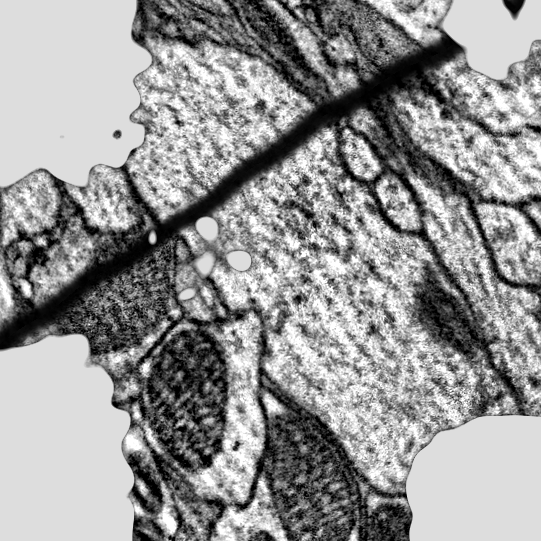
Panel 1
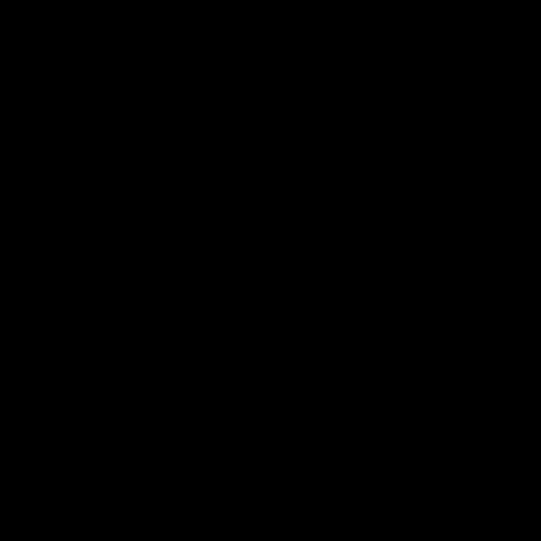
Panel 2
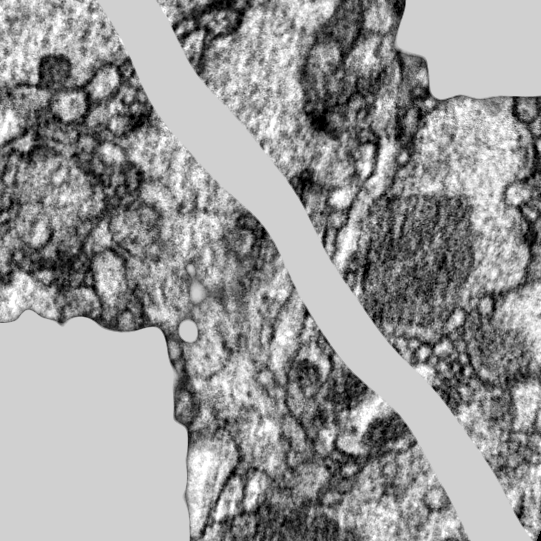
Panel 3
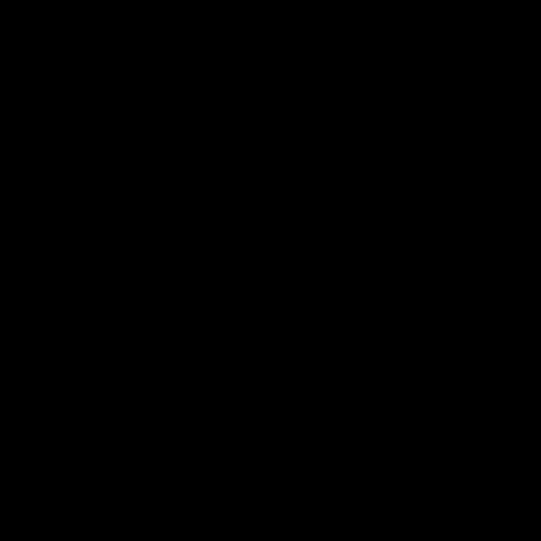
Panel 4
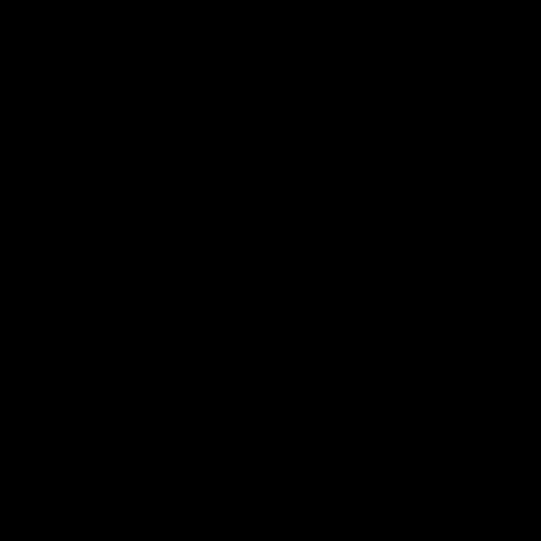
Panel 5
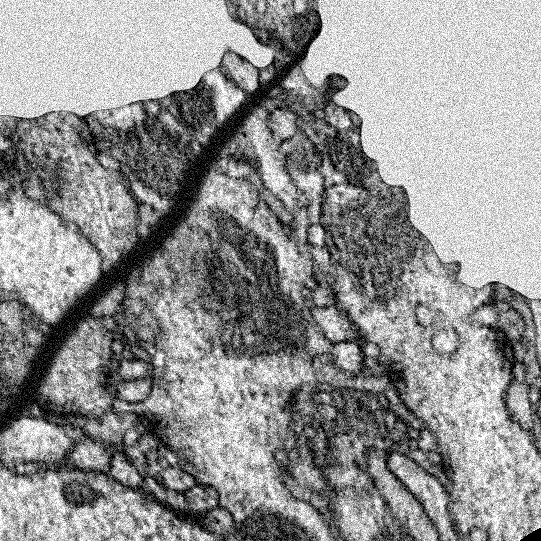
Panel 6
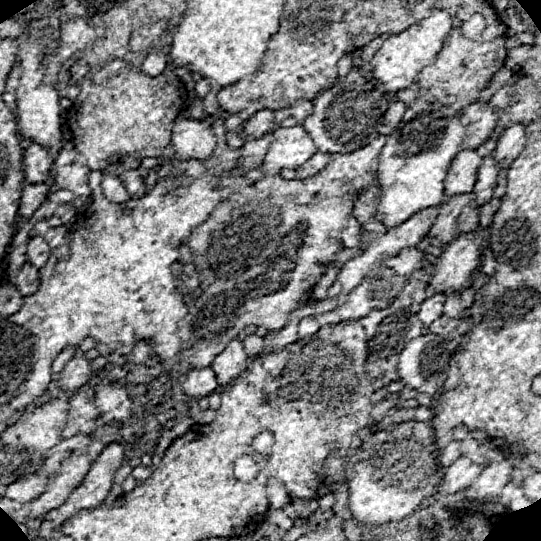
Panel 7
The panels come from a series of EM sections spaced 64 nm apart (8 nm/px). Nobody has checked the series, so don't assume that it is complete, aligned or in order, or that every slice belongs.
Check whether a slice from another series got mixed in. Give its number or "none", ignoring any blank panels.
1

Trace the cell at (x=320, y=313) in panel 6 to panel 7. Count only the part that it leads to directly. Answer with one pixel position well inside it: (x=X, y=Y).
(x=230, y=362)

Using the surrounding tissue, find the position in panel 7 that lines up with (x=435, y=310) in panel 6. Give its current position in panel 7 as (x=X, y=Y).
(x=271, y=450)

